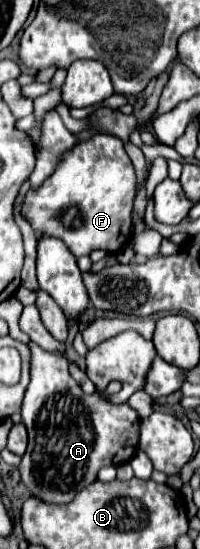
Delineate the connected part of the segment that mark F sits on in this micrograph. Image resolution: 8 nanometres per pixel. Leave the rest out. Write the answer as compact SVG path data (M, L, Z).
M97 133L91 139L79 141L73 149L65 151L53 175L47 177L41 187L29 189L25 193L21 203L21 215L37 233L61 239L75 257L89 255L95 249L115 253L131 237L133 199L135 199L135 169L129 155L125 153L123 143L113 135Z

